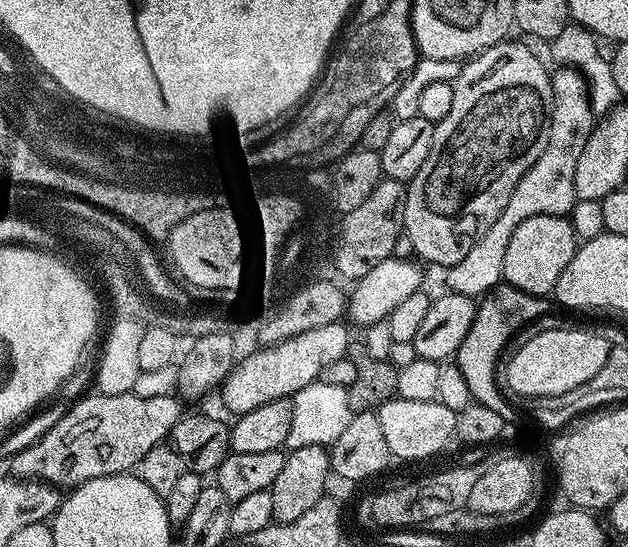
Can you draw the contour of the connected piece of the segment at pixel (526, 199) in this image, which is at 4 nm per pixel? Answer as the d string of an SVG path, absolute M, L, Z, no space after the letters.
M560 67L551 77L553 86L553 110L549 126L549 142L541 150L541 158L517 182L505 210L497 217L497 222L461 258L461 262L451 264L447 272L446 287L452 292L472 298L482 297L483 293L494 288L503 280L505 250L509 247L509 238L525 218L537 218L541 215L567 216L575 205L573 177L577 171L577 162L585 151L585 142L589 142L591 131L597 123L597 113L591 108L590 90L586 78L574 67Z

